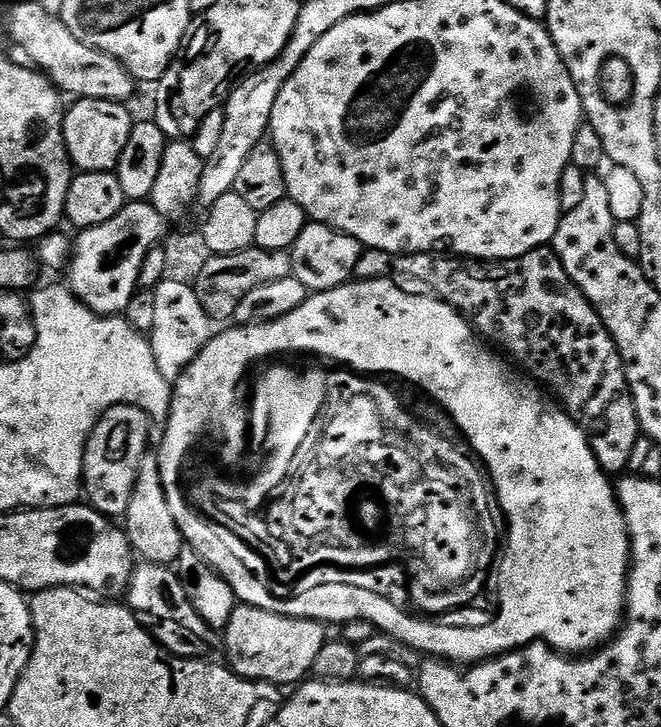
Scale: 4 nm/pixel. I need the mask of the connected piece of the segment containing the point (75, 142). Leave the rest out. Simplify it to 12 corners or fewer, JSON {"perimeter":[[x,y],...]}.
{"perimeter":[[77,99],[64,145],[80,172],[111,172],[134,117],[115,100]]}

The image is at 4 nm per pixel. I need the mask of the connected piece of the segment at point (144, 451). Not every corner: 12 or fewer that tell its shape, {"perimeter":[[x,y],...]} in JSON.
{"perimeter":[[119,404],[84,451],[91,507],[123,518],[149,455],[150,421]]}

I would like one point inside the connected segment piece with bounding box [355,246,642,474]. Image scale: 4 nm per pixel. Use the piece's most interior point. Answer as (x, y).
(529, 305)

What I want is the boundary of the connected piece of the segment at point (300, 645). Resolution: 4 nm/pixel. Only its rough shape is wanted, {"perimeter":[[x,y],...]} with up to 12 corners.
{"perimeter":[[237,603],[222,629],[243,680],[299,685],[325,625]]}

